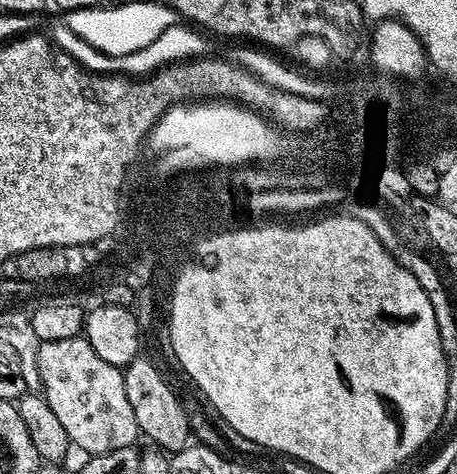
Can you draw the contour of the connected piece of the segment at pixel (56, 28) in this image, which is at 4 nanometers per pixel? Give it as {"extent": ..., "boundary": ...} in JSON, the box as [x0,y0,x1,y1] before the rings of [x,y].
{"extent":[49,19,212,77],"boundary":[[[63,19],[52,23],[49,37],[52,44],[58,50],[60,48],[63,52],[71,55],[76,60],[74,62],[80,68],[84,68],[88,72],[93,72],[97,75],[128,75],[137,77],[154,72],[155,69],[162,68],[166,64],[208,56],[212,52],[209,41],[211,39],[206,34],[181,23],[169,26],[155,41],[149,43],[147,47],[123,56],[107,55],[88,45],[77,33],[69,29],[66,20]]]}

